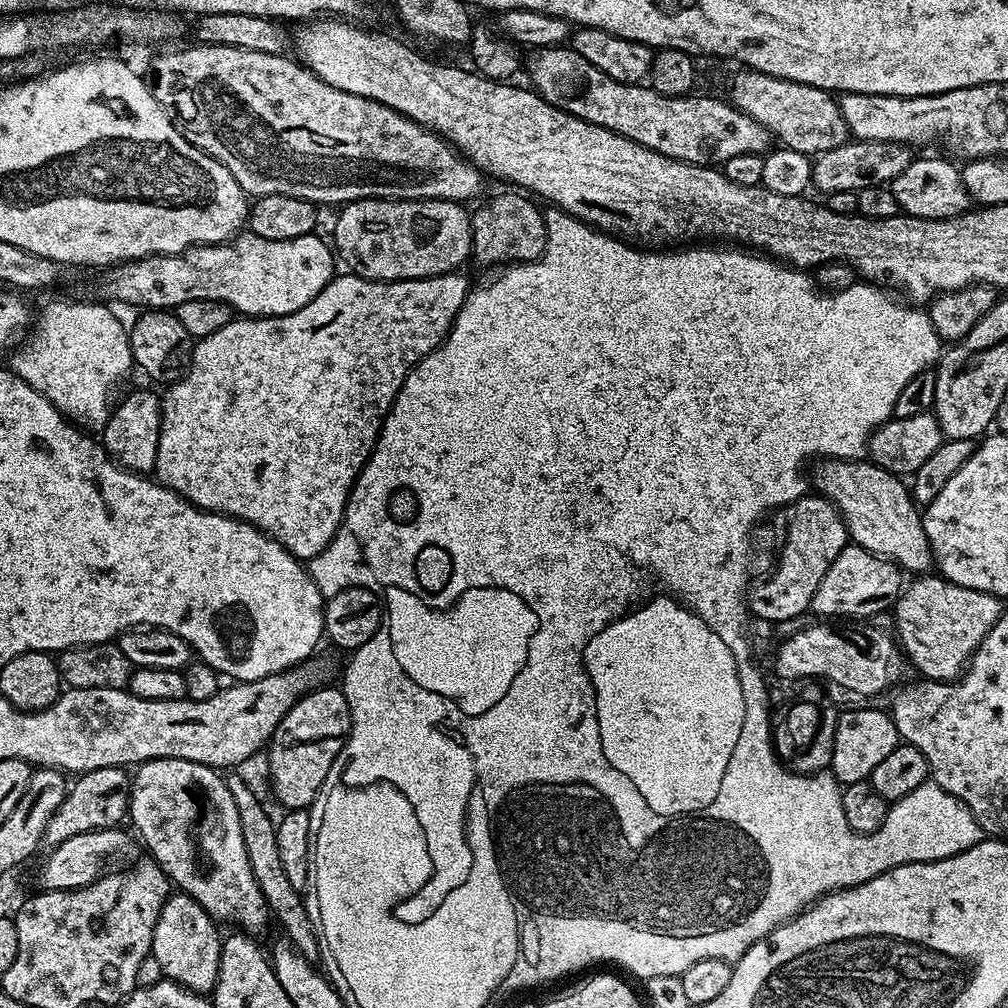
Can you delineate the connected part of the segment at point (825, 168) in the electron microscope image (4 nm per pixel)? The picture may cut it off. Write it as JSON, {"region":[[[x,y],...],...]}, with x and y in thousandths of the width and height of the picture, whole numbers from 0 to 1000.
{"region":[[[842,138],[830,148],[809,156],[806,165],[806,187],[809,189],[824,192],[826,190],[854,190],[856,187],[881,185],[907,158],[904,146],[883,141]]]}

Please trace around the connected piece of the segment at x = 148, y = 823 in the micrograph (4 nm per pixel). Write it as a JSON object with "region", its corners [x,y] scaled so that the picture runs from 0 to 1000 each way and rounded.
{"region":[[[177,752],[147,754],[134,766],[129,774],[129,815],[131,813],[130,820],[137,826],[142,840],[144,837],[151,844],[148,845],[150,852],[180,886],[190,889],[214,915],[235,913],[243,926],[260,924],[268,913],[266,896],[252,871],[252,863],[248,863],[244,835],[240,835],[240,815],[236,815],[236,800],[232,800],[223,771],[203,758]]]}

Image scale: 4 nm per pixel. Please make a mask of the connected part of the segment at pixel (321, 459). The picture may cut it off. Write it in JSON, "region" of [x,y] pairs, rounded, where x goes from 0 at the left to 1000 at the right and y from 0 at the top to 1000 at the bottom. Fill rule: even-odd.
{"region":[[[455,269],[443,270],[438,274],[428,274],[422,278],[364,278],[352,272],[334,272],[317,291],[300,308],[279,313],[248,313],[232,315],[220,327],[197,334],[190,342],[190,355],[182,366],[174,381],[166,382],[159,399],[161,423],[157,435],[157,454],[153,472],[178,492],[183,492],[194,504],[205,508],[218,508],[221,512],[232,512],[243,516],[271,532],[289,552],[299,558],[310,556],[337,525],[345,492],[357,473],[357,467],[373,443],[377,424],[389,406],[393,392],[397,390],[399,379],[405,369],[419,355],[440,340],[448,325],[452,313],[458,308],[460,298],[466,289],[466,281]]]}

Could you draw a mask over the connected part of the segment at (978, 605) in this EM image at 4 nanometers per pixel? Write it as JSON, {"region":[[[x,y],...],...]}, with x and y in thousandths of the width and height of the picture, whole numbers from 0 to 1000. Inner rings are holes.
{"region":[[[913,569],[906,575],[909,576],[889,592],[888,634],[916,674],[951,675],[968,643],[988,620],[994,606],[993,592],[944,579],[932,569]]]}

